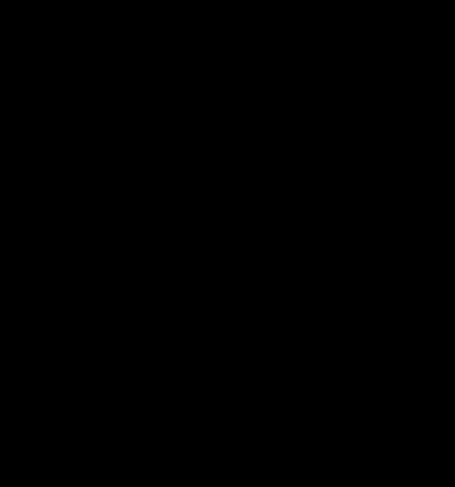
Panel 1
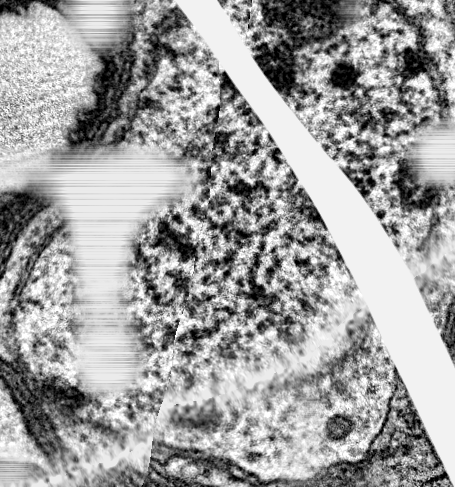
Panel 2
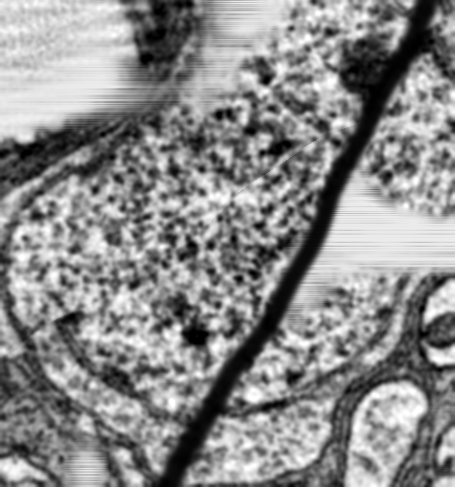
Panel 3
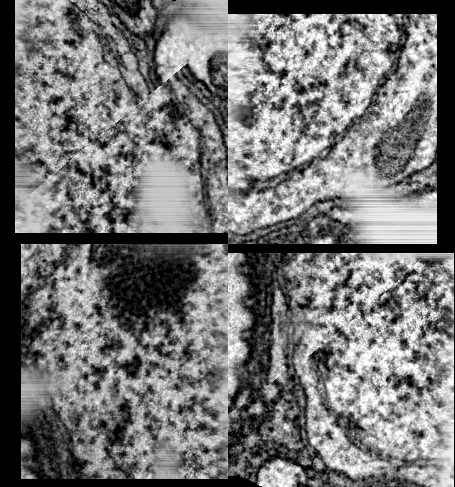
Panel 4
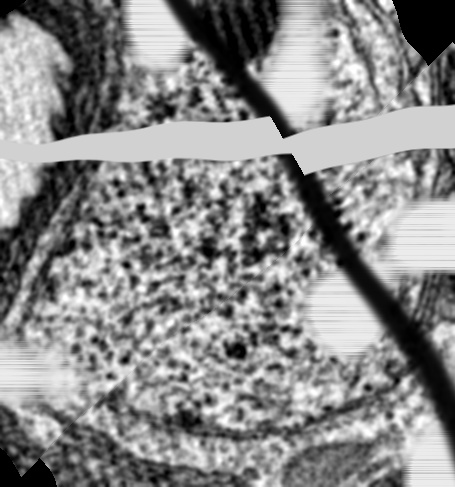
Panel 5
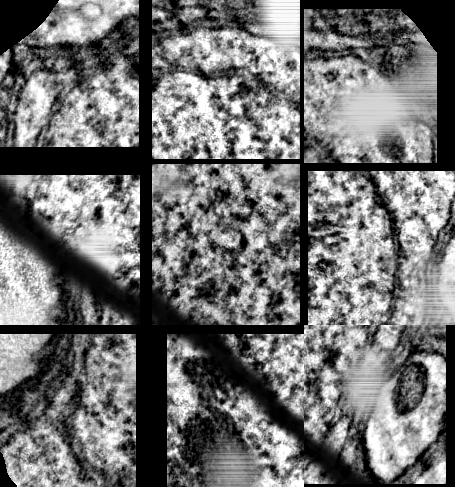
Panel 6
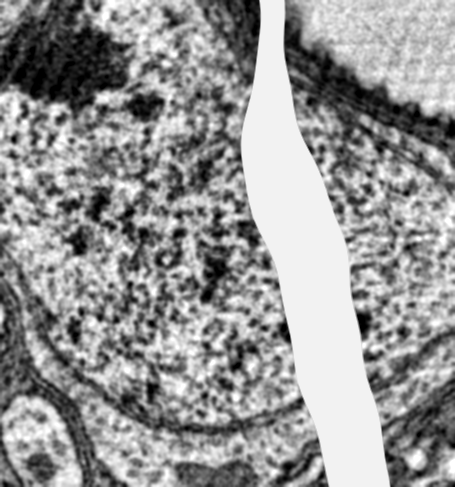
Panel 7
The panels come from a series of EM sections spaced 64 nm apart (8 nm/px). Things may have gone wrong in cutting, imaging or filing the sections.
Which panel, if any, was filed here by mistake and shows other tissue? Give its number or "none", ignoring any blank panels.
none

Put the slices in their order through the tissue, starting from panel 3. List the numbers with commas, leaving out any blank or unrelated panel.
3, 5, 4, 7, 6, 2

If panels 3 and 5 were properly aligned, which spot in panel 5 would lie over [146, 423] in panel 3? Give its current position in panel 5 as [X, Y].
[227, 453]

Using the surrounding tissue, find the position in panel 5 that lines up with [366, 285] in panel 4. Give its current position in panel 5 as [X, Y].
[162, 234]

